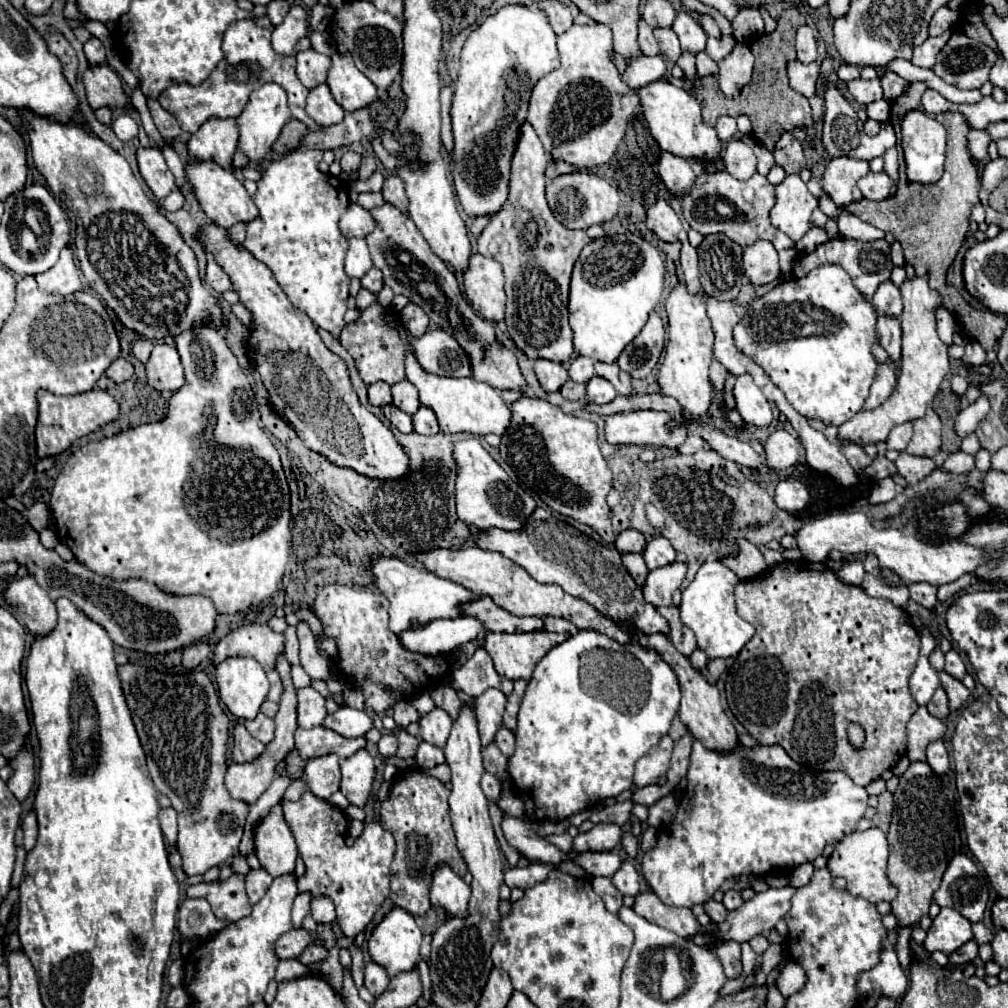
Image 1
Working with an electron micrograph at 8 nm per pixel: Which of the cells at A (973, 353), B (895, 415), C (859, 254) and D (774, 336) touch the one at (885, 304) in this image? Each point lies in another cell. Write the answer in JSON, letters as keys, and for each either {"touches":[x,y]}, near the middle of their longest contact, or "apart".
{"A":"apart","B":{"touches":[901,299]},"C":{"touches":[878,286]},"D":{"touches":[875,307]}}

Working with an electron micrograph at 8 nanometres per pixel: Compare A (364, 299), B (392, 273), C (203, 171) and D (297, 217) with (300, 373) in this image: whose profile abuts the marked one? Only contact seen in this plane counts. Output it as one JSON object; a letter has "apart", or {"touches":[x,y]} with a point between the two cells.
{"A":"apart","B":"apart","C":{"touches":[219,225]},"D":{"touches":[279,285]}}

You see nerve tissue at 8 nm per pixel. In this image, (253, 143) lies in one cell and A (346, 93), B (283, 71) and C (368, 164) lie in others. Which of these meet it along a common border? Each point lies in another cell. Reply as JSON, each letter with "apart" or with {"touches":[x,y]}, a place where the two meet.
{"A":"apart","B":{"touches":[260,87]},"C":"apart"}

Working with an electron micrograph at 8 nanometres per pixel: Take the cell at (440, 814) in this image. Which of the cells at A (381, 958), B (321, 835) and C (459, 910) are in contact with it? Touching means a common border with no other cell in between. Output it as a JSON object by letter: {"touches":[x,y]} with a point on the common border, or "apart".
{"A":{"touches":[404,909]},"B":{"touches":[393,856]},"C":{"touches":[449,867]}}

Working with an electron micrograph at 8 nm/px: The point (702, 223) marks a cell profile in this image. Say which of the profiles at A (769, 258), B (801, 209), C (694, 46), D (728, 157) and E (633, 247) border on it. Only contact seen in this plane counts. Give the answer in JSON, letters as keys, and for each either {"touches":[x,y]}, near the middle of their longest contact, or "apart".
{"A":{"touches":[763,239]},"B":{"touches":[771,220]},"C":"apart","D":{"touches":[735,176]},"E":"apart"}

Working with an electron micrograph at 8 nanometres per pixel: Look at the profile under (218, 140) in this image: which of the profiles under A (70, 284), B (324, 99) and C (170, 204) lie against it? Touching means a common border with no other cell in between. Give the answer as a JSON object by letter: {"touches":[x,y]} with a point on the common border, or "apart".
{"A":"apart","B":"apart","C":"apart"}

